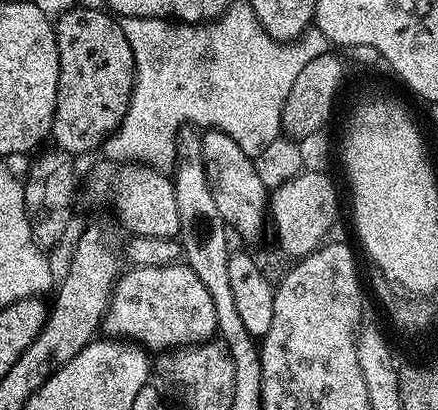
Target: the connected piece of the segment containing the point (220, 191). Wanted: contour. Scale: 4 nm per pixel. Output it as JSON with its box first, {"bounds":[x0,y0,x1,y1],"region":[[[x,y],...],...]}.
{"bounds":[201,130,271,237],"region":[[[205,130],[202,133],[201,155],[207,172],[207,184],[211,188],[211,196],[215,196],[219,216],[223,216],[226,223],[243,237],[259,237],[265,226],[267,230],[267,207],[271,194],[256,172],[254,159],[249,158],[247,152],[243,152],[239,144],[227,136],[227,132],[218,130]]]}

